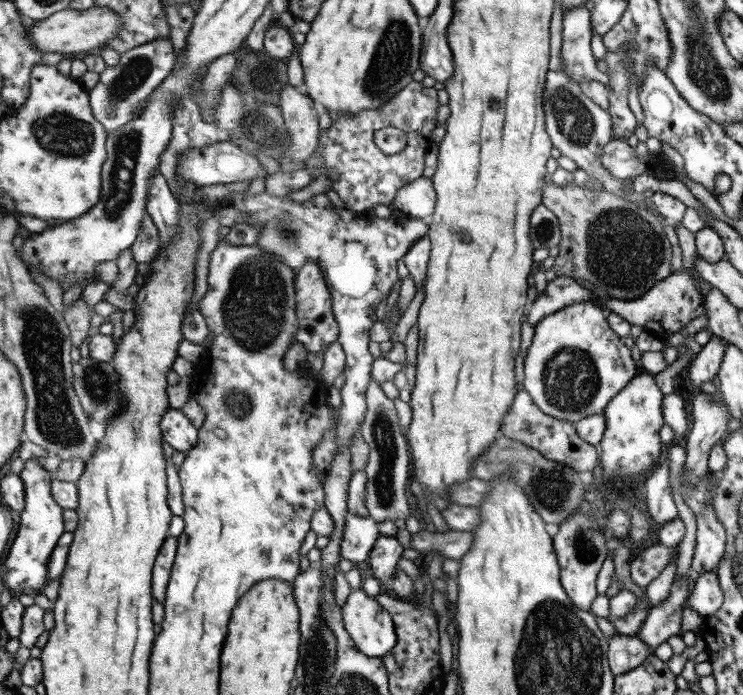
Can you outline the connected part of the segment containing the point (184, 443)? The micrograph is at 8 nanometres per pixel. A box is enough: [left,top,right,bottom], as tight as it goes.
[162,408,201,453]

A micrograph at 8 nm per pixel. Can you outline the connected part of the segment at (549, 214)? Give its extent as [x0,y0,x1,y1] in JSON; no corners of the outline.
[532,203,562,248]

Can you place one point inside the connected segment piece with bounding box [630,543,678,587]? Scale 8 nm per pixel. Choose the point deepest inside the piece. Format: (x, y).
(644, 568)

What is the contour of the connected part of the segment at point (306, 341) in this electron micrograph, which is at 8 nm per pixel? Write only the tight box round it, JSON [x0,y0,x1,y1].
[297,261,341,355]

